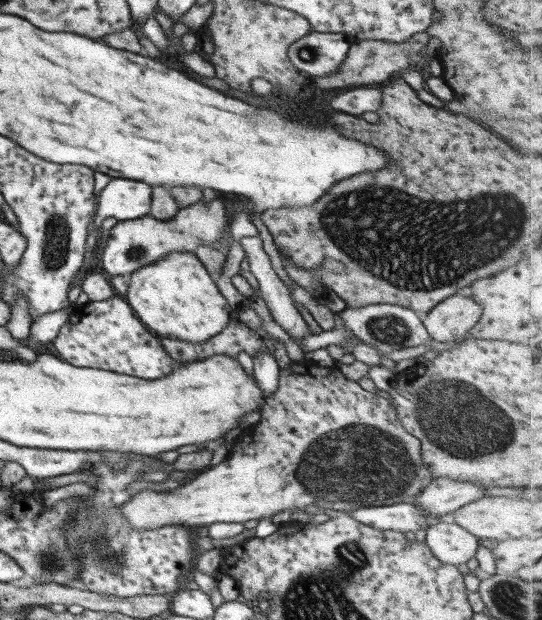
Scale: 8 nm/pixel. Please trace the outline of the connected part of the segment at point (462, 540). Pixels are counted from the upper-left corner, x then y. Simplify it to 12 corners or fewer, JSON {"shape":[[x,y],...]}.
{"shape":[[450,519],[426,529],[424,543],[443,563],[473,559],[479,539]]}

